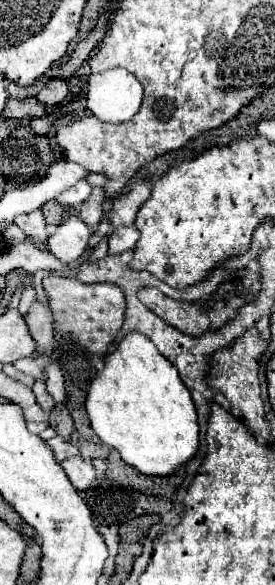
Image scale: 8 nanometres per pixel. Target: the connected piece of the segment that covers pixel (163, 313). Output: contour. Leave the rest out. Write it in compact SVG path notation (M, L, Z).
M239 272L243 274L241 278L237 280L231 280L231 282L225 282L223 288L219 288L209 300L199 300L199 302L175 302L167 296L163 296L163 292L159 292L157 288L141 288L139 290L139 300L149 308L153 310L163 322L167 322L169 326L181 330L183 334L189 334L189 336L203 336L207 330L219 330L223 324L229 324L231 322L231 316L235 316L235 312L239 312L241 304L247 304L247 298L249 300L255 300L255 296L259 294L259 274L255 272Z

